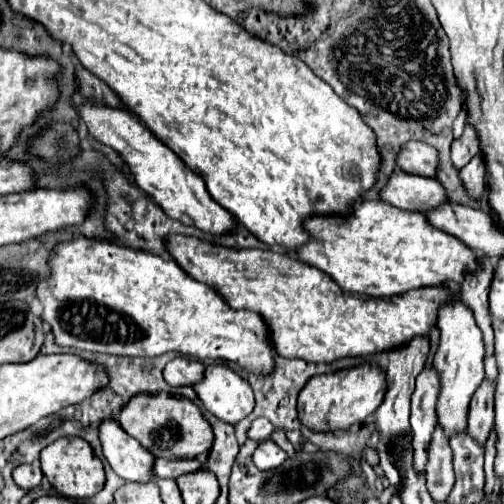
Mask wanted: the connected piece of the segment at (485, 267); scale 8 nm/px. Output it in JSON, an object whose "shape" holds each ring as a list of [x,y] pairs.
{"shape":[[[482,259],[482,267],[474,275],[466,275],[464,281],[460,283],[460,297],[472,311],[482,335],[484,335],[484,347],[486,355],[490,357],[494,353],[494,331],[490,323],[490,311],[488,311],[488,293],[490,293],[490,283],[492,283],[494,269],[488,263],[488,259]]]}

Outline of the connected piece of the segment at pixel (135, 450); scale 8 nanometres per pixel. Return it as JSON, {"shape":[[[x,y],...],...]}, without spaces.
{"shape":[[[108,419],[100,423],[100,441],[104,447],[104,457],[116,471],[126,481],[132,483],[148,483],[152,481],[152,463],[156,457],[148,455],[136,439],[132,439],[128,433],[122,431],[122,427]]]}

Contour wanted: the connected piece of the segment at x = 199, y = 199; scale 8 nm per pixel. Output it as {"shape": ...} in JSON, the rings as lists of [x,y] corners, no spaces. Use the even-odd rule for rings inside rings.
{"shape":[[[84,103],[76,109],[82,121],[88,125],[90,135],[94,135],[104,145],[114,147],[124,157],[124,161],[130,165],[130,171],[138,187],[148,195],[152,195],[152,199],[160,203],[160,209],[168,217],[184,225],[192,225],[210,235],[224,235],[224,231],[232,231],[232,223],[236,223],[236,219],[210,197],[204,179],[194,175],[172,149],[160,143],[160,139],[156,139],[152,131],[138,121],[134,113],[122,109],[110,109],[106,105],[96,103]]]}

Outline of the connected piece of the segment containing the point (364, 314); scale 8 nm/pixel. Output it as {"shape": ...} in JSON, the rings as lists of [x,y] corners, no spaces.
{"shape":[[[180,235],[168,239],[168,251],[190,277],[212,287],[230,307],[260,313],[270,325],[276,353],[290,359],[332,363],[344,357],[366,357],[404,347],[418,335],[428,337],[440,307],[452,301],[448,287],[424,287],[385,298],[352,295],[340,289],[324,271],[274,251],[234,251]]]}

